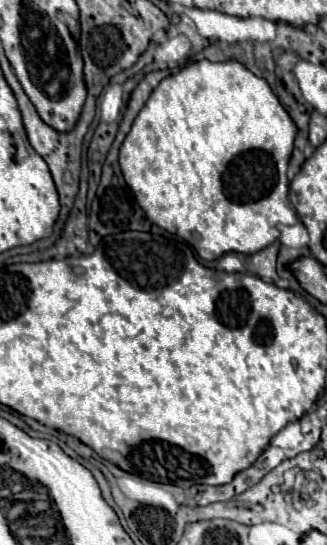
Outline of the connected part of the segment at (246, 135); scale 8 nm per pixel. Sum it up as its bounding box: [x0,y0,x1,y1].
[118,60,298,260]

